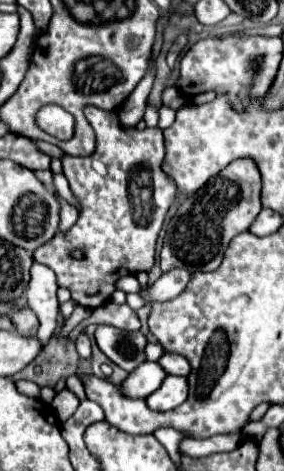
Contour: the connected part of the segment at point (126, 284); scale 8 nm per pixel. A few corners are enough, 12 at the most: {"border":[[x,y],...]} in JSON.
{"border":[[135,276],[117,281],[116,288],[126,293],[139,293],[141,285]]}

